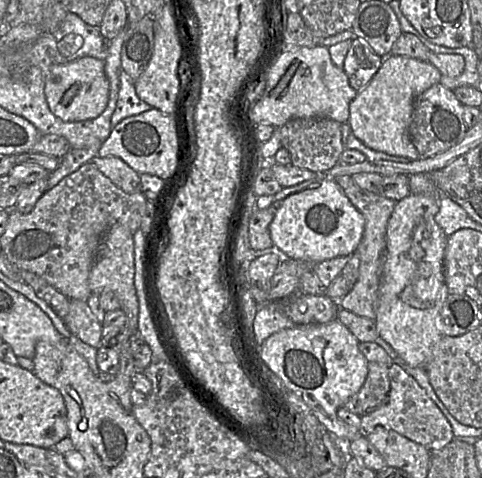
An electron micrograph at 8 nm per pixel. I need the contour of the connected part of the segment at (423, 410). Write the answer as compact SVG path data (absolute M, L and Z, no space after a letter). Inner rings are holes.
M393 363L388 367L390 389L386 400L375 410L361 416L360 431L366 437L381 426L393 430L428 450L444 447L454 439L451 425L425 390L402 367Z

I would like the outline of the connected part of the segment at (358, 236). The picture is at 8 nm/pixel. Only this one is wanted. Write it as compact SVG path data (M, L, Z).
M317 176L282 188L273 196L272 206L274 217L269 225L270 237L273 246L288 258L318 264L353 254L362 239L365 218L332 178Z

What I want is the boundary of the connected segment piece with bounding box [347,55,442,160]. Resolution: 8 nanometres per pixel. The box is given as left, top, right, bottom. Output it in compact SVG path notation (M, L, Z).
M388 55L371 81L349 105L350 126L354 136L370 149L410 160L420 159L409 137L409 123L415 100L433 85L440 83L440 71L428 61Z

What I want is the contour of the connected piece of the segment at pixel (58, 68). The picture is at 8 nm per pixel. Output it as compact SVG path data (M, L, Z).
M82 57L51 66L44 87L50 111L64 122L80 122L98 117L108 105L109 92L105 61L94 57Z

